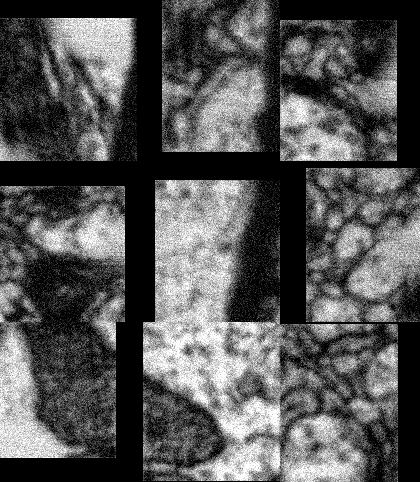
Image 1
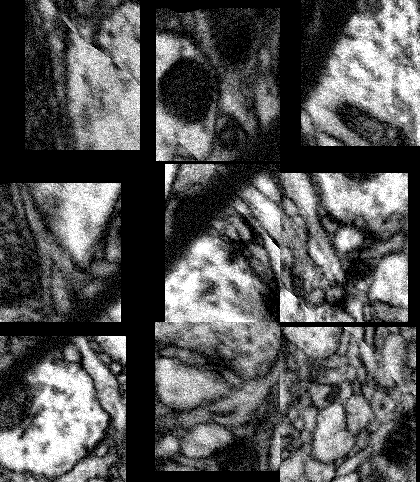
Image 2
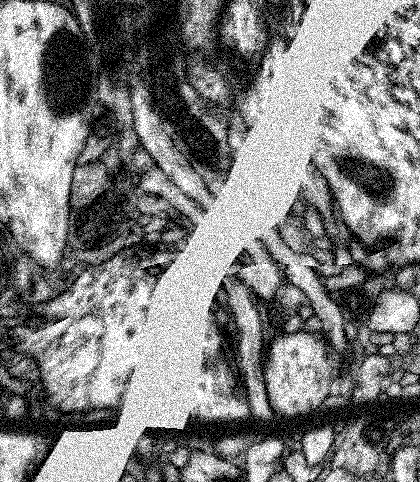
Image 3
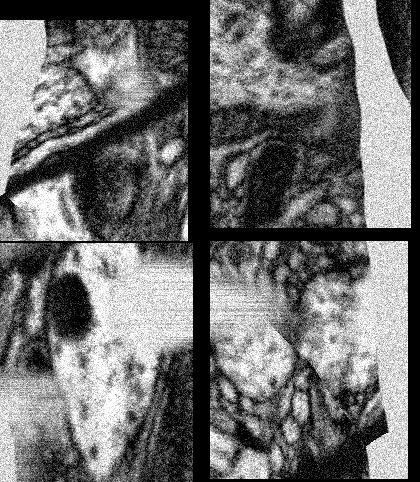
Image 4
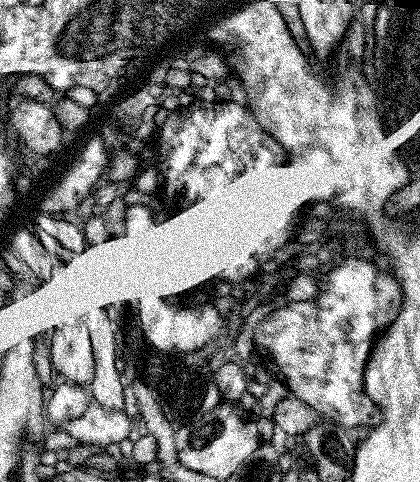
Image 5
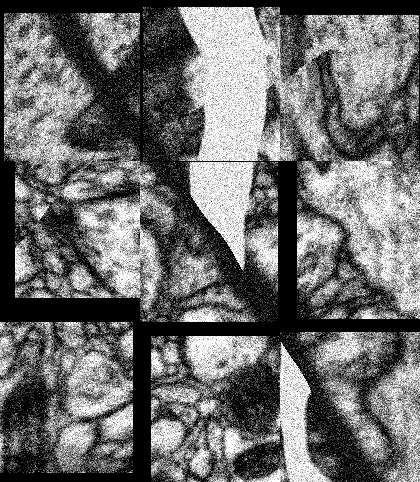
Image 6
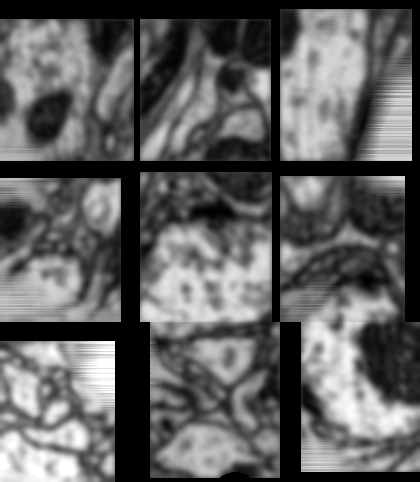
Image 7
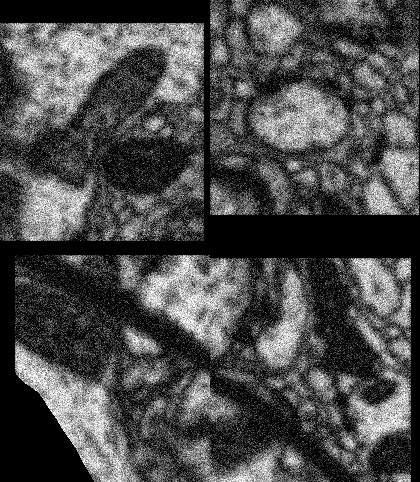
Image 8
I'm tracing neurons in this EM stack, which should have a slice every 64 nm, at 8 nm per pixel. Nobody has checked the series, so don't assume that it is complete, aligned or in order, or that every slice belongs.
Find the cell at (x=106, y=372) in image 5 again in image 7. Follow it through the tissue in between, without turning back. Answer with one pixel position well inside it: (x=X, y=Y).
(x=73, y=434)

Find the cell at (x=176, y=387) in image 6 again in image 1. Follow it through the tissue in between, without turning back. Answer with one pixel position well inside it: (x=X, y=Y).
(x=321, y=264)

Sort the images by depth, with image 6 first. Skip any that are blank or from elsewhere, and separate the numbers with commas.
6, 1, 5, 8, 4, 2, 3, 7

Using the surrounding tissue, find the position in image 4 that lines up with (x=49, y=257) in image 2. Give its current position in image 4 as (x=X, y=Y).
(x=133, y=35)

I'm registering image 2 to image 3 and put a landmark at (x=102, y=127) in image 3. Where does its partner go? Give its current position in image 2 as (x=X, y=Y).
(x=229, y=145)

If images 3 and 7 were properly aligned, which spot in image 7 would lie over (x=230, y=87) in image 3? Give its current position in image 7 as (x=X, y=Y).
(x=126, y=38)

